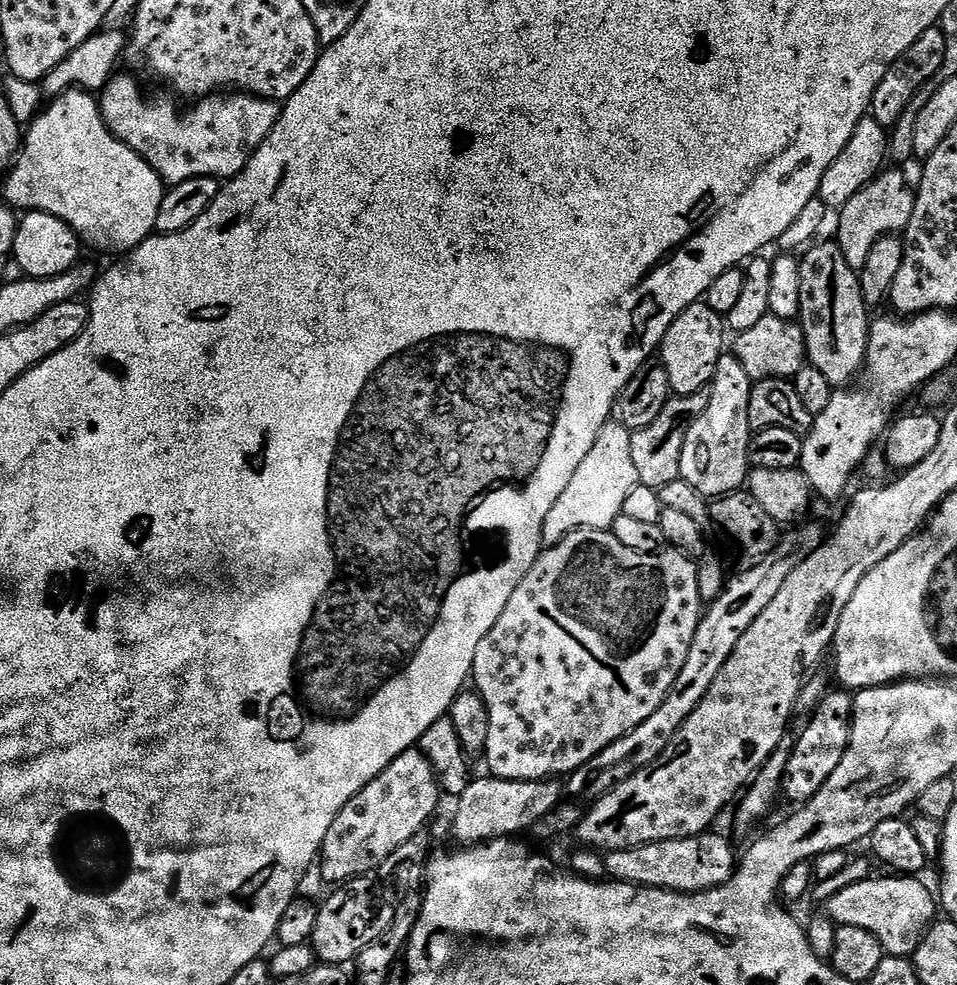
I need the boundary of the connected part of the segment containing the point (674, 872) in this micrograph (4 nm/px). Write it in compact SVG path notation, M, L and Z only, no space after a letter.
M709 830L701 836L650 842L637 848L609 852L604 856L604 865L615 883L691 894L708 892L725 884L736 873L738 856L732 853L726 837L719 836L716 830Z

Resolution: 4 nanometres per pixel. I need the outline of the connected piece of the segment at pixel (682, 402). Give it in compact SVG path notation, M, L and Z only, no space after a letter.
M707 391L695 392L690 396L673 395L666 402L662 414L658 414L658 418L650 422L650 426L632 434L630 455L634 457L634 470L638 470L641 485L659 490L680 479L682 446L686 446L686 434L690 434L690 426L694 426L694 422L702 418L702 414L706 414L706 406L710 406Z

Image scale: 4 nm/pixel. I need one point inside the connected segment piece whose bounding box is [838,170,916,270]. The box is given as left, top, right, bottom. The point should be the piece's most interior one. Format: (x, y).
(882, 208)

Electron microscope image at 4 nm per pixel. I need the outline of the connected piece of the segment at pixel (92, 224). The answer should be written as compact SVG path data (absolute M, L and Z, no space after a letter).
M64 92L58 104L60 116L48 116L44 120L44 152L21 151L12 171L3 177L3 203L16 210L54 214L54 218L69 224L87 247L89 244L100 252L127 254L156 232L158 206L162 206L166 185L137 152L130 150L130 146L123 144L108 129L100 113L100 101L93 93Z

